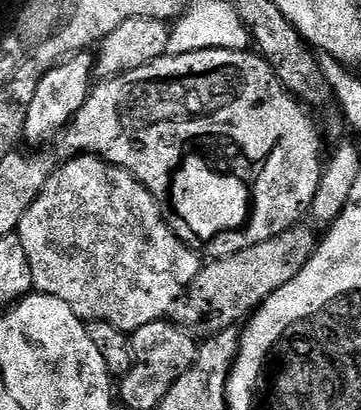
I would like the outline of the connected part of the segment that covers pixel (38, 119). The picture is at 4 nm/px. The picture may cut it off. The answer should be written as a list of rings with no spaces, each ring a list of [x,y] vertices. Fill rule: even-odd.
[[[81,52],[62,62],[51,66],[40,77],[34,96],[26,112],[23,141],[51,143],[71,122],[72,117],[86,104],[88,95],[94,85],[94,58],[91,53]]]

